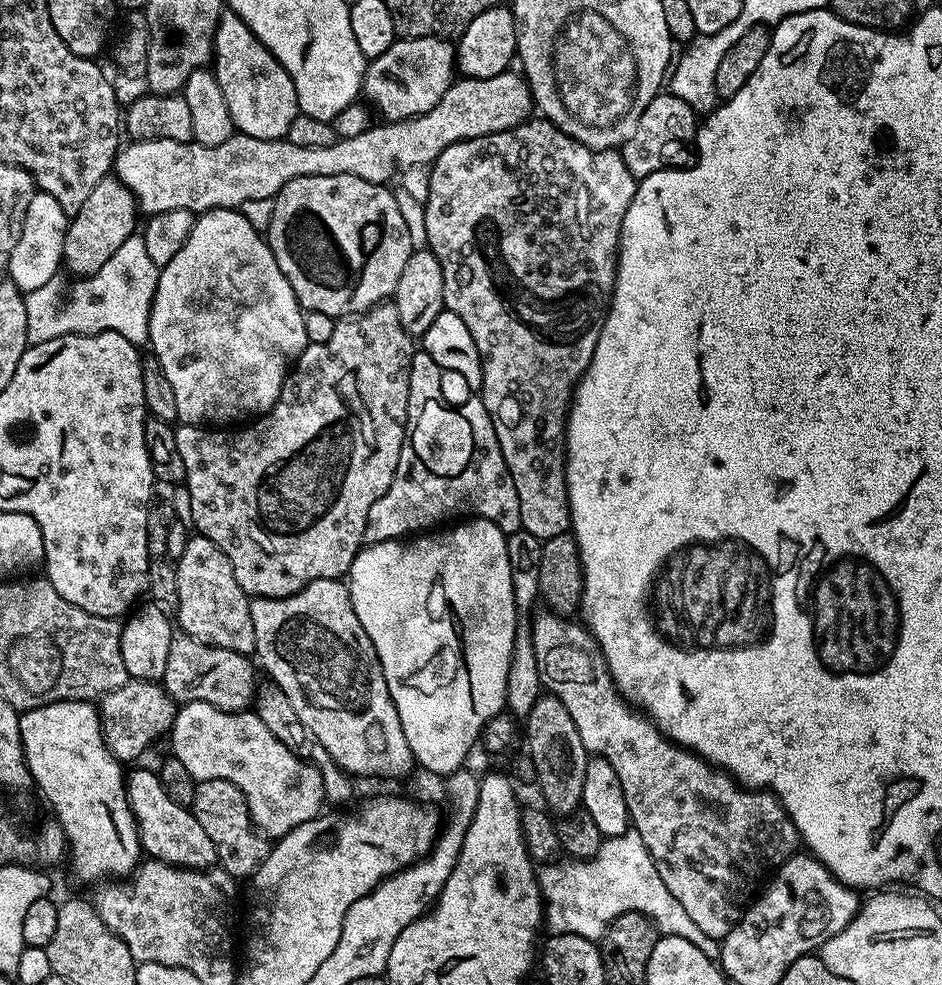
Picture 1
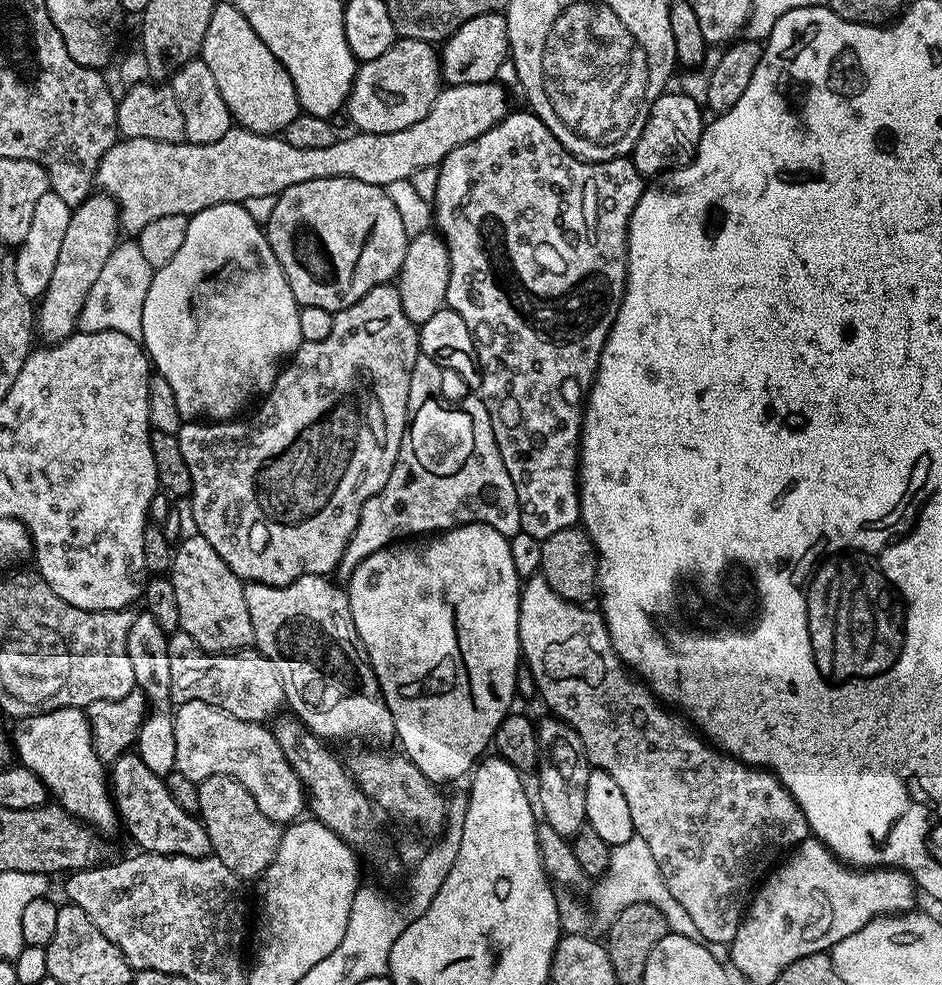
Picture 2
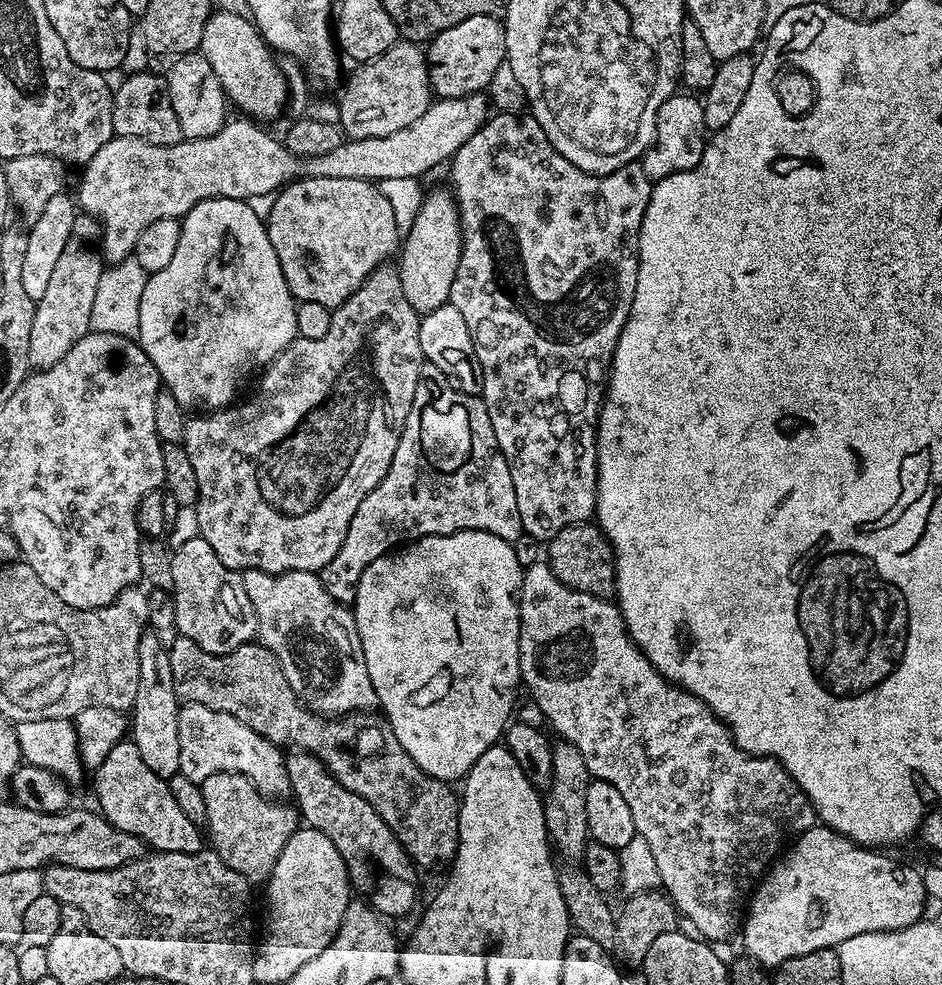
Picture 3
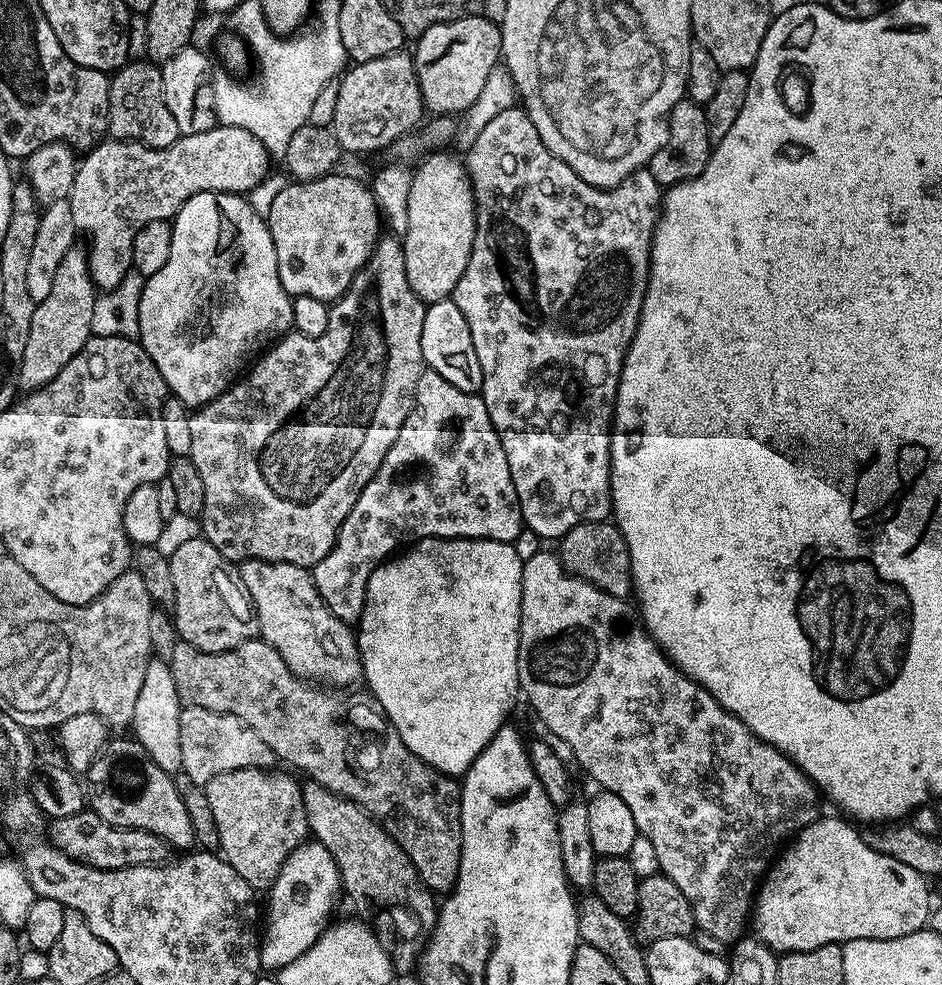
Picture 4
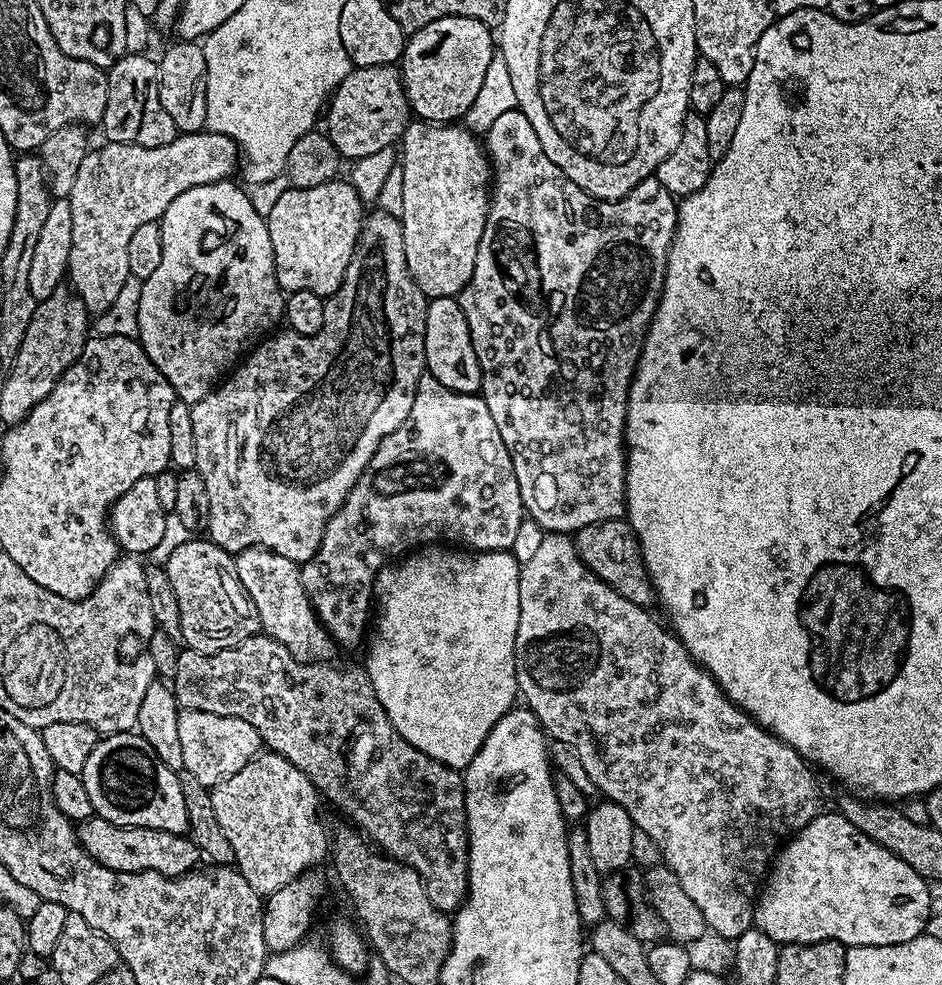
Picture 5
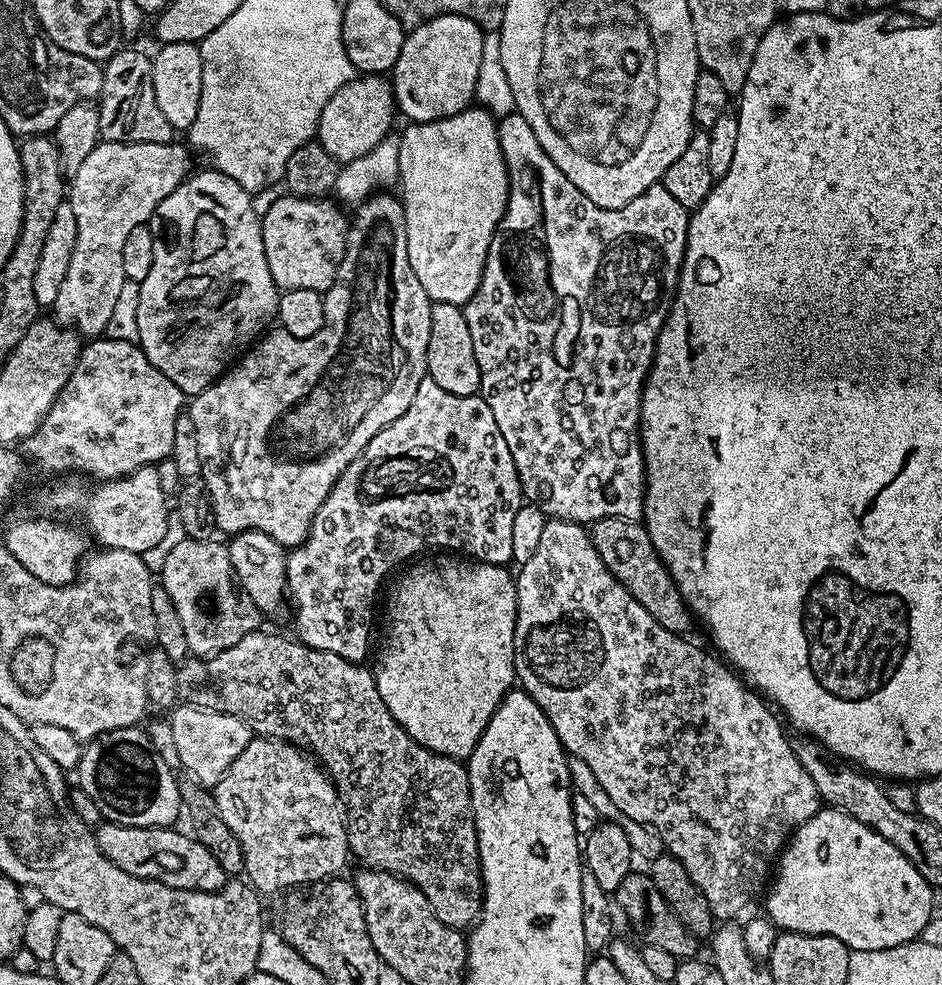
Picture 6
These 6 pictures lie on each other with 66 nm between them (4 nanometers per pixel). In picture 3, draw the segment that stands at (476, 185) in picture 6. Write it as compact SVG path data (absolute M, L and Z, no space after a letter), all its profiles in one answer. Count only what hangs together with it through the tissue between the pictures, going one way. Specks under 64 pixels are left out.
M432 190L425 195L418 216L414 218L413 228L403 237L402 247L398 252L398 275L402 282L402 291L410 301L410 306L414 306L414 310L421 314L433 312L438 310L438 306L449 303L450 286L454 286L454 274L458 274L458 258L462 254L460 210L456 206L455 195L442 191Z

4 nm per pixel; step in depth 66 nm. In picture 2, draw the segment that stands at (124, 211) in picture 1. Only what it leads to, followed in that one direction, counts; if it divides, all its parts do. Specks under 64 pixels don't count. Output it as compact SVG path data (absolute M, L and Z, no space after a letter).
M93 194L73 207L70 226L66 226L58 262L54 265L54 275L50 277L50 286L39 297L38 311L34 316L39 339L40 336L44 339L41 341L64 340L77 331L86 294L90 294L90 286L98 282L98 274L102 274L102 266L106 266L121 236L120 209L111 196Z

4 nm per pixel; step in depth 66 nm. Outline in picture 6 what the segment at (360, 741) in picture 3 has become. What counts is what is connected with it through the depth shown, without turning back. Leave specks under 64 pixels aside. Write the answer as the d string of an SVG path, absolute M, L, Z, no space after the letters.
M257 630L246 634L246 638L242 638L242 642L234 642L234 646L222 650L217 656L189 658L183 661L176 669L179 699L185 704L193 704L196 708L213 708L215 712L225 712L236 716L242 722L246 722L256 736L284 740L287 744L295 744L297 748L302 748L315 757L320 767L332 779L332 784L340 796L340 804L344 807L344 818L348 822L348 843L351 855L355 859L357 856L363 867L389 872L418 886L418 890L422 890L422 894L426 894L426 902L430 902L434 914L438 914L438 918L446 926L457 930L471 929L472 925L480 919L480 903L484 900L485 877L482 875L482 865L478 854L478 834L470 798L470 778L467 767L461 761L422 746L417 740L410 738L410 734L406 734L406 730L402 730L402 726L394 718L394 714L390 714L386 702L382 702L382 694L378 694L376 677L371 667L365 666L363 663L352 664L338 654L330 654L306 646L300 643L299 639L287 640L284 636L275 636L272 632L264 631Z

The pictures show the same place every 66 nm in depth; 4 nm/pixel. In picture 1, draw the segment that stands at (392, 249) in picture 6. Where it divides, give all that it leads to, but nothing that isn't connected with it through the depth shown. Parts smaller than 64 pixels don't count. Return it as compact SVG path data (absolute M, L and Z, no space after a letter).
M381 302L372 308L367 308L364 312L359 312L356 316L337 319L334 326L334 334L330 334L330 342L322 342L321 344L309 344L301 354L299 360L291 365L287 378L284 380L282 390L278 394L278 398L274 402L274 406L265 412L263 416L253 419L247 426L236 426L231 430L217 430L212 426L201 426L198 424L180 424L176 428L176 437L178 438L178 451L182 453L182 463L186 466L186 478L184 484L189 490L190 505L193 510L193 522L191 527L197 533L206 538L210 538L210 542L214 542L214 546L218 546L218 550L222 550L222 554L226 554L226 558L230 558L230 566L234 566L234 578L238 578L238 586L242 586L242 590L249 598L265 596L266 598L282 598L294 594L298 590L302 590L310 582L315 580L339 580L348 571L348 567L354 562L357 552L360 551L364 544L364 531L366 530L366 518L370 514L370 506L374 506L374 502L378 502L378 498L382 498L382 494L388 492L390 482L394 478L394 470L398 466L398 458L400 451L404 445L404 434L408 423L408 395L410 394L410 362L414 351L413 337L408 335L408 331L402 326L401 319L398 318L398 310L395 303Z

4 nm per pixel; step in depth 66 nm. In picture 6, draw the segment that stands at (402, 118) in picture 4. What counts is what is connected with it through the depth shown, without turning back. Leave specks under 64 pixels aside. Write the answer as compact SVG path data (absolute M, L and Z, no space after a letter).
M360 74L352 79L326 102L317 124L315 139L327 154L341 165L360 159L382 143L393 131L392 119L397 119L398 109L392 85L383 75Z

